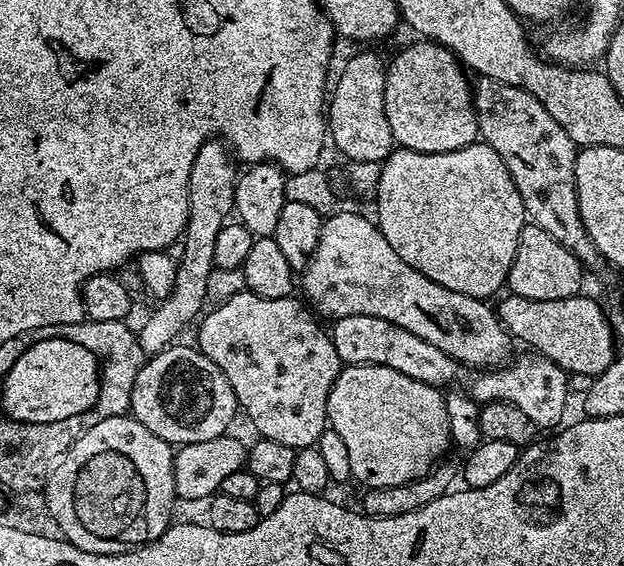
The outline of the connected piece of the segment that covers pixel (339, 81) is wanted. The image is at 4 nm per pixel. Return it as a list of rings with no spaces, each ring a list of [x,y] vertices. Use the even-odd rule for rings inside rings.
[[[359,53],[343,65],[339,78],[334,78],[329,100],[325,105],[330,144],[347,156],[348,162],[382,162],[396,148],[389,119],[385,119],[385,61],[375,53]]]

